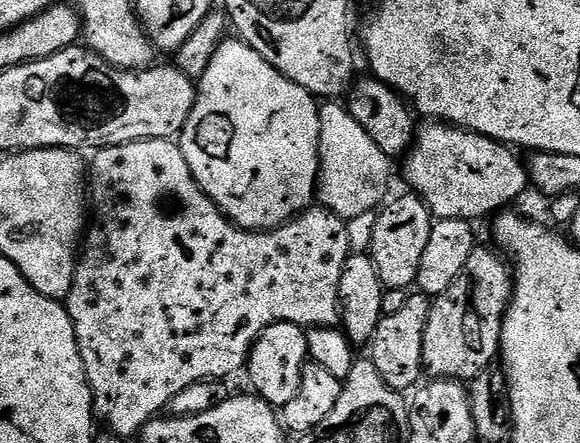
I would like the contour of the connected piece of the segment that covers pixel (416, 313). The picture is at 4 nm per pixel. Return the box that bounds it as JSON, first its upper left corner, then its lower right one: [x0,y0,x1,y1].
[371,291,430,391]

